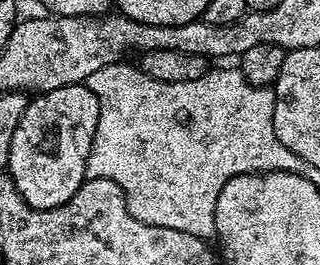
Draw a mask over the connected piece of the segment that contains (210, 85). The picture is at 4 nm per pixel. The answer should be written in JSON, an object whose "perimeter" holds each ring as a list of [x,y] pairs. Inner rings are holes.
{"perimeter":[[[122,60],[115,66],[99,68],[88,80],[88,88],[95,92],[99,100],[99,124],[95,128],[95,140],[91,144],[91,156],[87,156],[87,168],[85,169],[86,178],[106,178],[115,180],[119,188],[125,193],[127,208],[131,216],[143,220],[143,224],[151,224],[159,228],[175,228],[179,232],[191,232],[191,236],[199,236],[206,240],[212,239],[217,233],[215,228],[215,200],[219,200],[219,192],[223,192],[223,184],[240,174],[266,174],[272,170],[291,170],[296,171],[302,165],[301,158],[291,152],[291,148],[283,148],[279,144],[279,136],[275,136],[273,127],[273,100],[274,91],[268,86],[253,86],[241,75],[240,69],[233,70],[213,70],[206,69],[199,80],[190,82],[164,82],[155,80],[147,76],[140,65],[133,64],[128,66],[128,61]]]}

